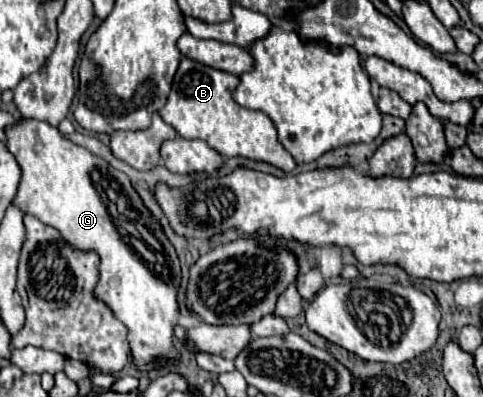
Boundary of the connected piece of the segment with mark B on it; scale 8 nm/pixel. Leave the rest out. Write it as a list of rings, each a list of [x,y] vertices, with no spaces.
[[[184,57],[174,75],[168,103],[160,109],[160,117],[170,123],[182,139],[202,139],[222,157],[246,157],[252,161],[270,163],[284,173],[292,173],[296,163],[280,145],[274,123],[260,111],[240,107],[232,99],[232,91],[236,85],[236,75],[206,67]]]

